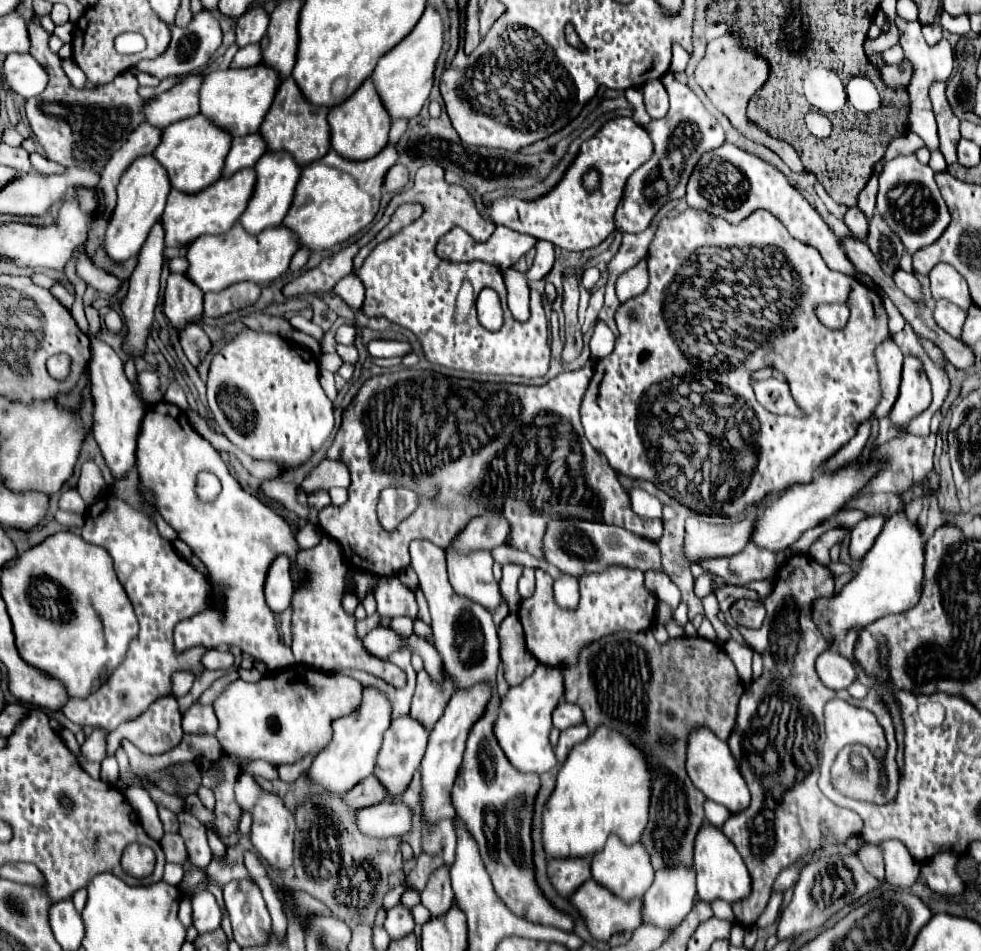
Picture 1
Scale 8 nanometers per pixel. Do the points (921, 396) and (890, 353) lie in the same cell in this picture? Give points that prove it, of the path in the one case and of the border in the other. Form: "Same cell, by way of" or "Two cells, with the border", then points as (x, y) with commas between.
Two cells, with the border (889, 415), (899, 396), (901, 375), (903, 370), (903, 361), (905, 357)

